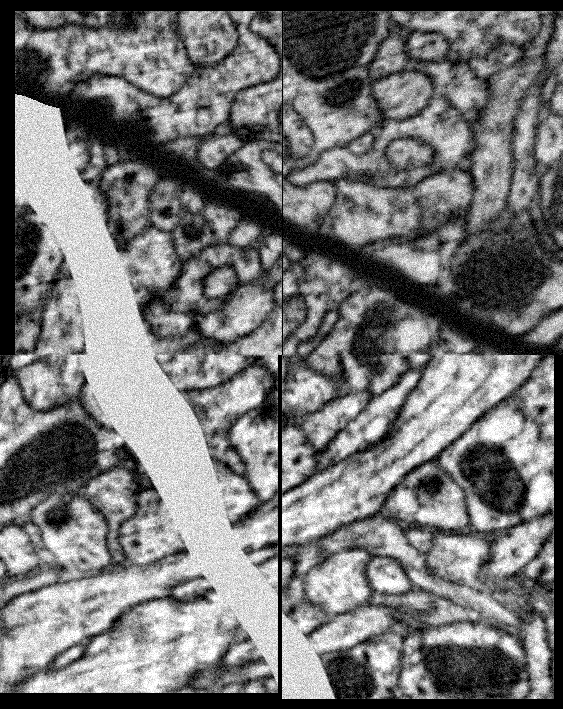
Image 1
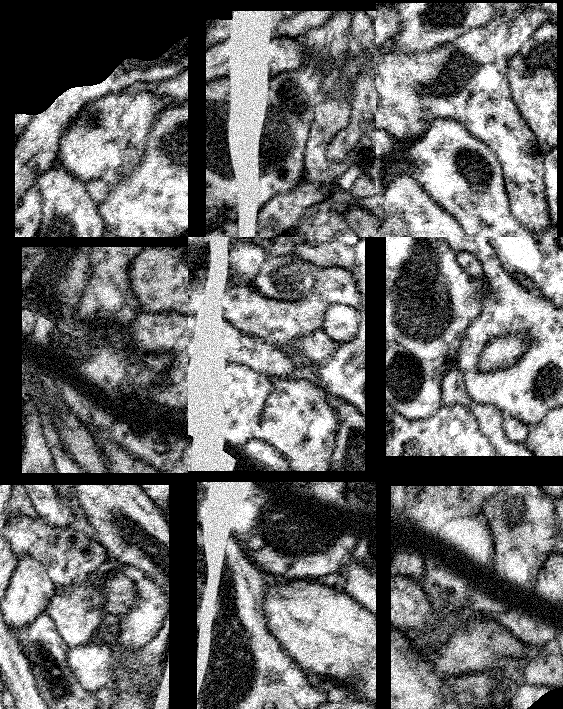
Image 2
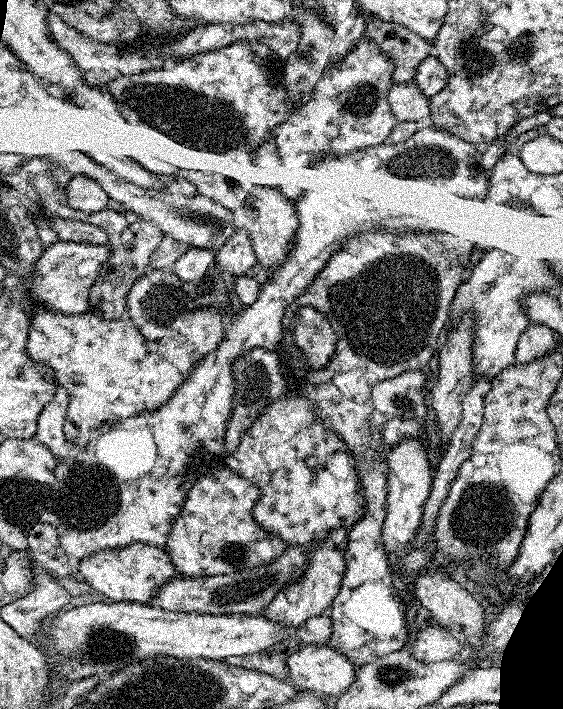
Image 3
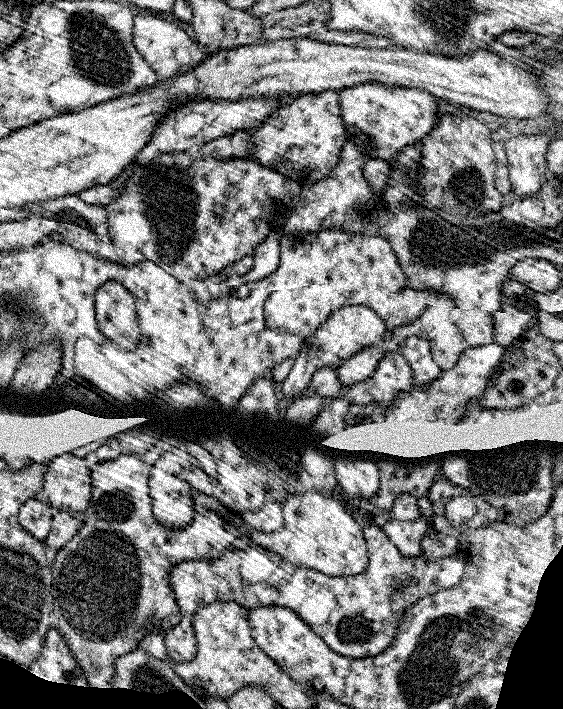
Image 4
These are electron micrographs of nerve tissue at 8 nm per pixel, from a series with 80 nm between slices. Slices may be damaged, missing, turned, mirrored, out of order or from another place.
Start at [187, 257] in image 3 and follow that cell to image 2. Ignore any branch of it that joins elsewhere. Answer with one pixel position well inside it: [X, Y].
[335, 285]

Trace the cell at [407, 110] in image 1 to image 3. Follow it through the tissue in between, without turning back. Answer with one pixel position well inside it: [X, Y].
[409, 105]

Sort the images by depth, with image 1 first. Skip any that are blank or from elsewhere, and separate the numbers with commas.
1, 4, 2, 3

